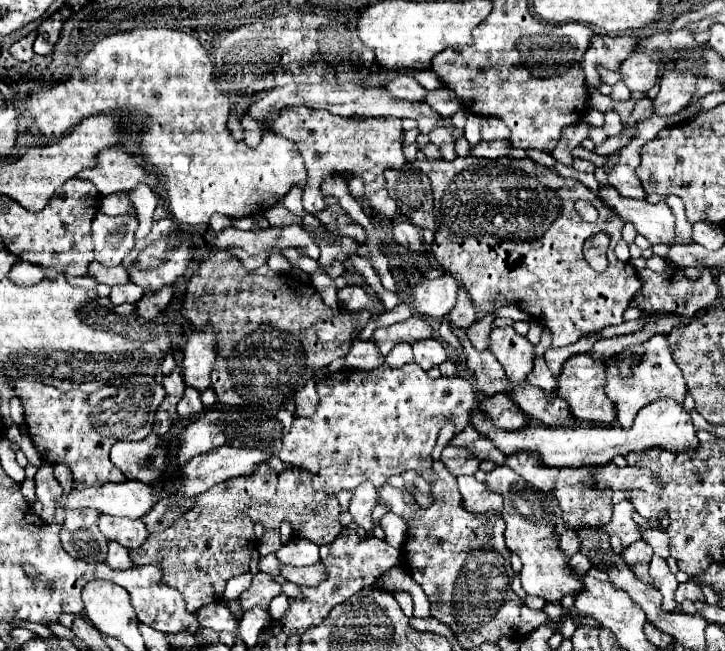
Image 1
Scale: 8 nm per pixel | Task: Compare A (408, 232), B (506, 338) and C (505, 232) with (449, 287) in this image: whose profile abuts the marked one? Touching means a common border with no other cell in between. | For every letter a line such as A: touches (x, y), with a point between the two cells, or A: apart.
A: apart
B: apart
C: touches (454, 277)

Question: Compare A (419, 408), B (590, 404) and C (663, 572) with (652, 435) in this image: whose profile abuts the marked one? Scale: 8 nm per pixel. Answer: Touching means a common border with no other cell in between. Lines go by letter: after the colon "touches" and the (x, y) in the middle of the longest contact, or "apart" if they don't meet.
A: touches (467, 415)
B: touches (597, 424)
C: apart

